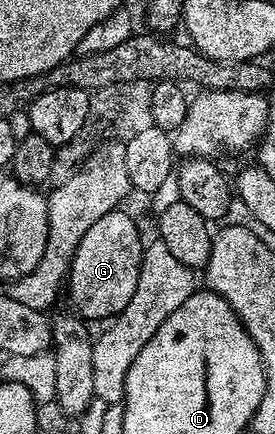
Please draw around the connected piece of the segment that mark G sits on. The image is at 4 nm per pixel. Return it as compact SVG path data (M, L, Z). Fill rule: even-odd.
M120 208L101 216L85 232L71 257L67 277L69 298L72 309L86 321L106 321L120 314L137 288L145 248L134 220L125 211Z

